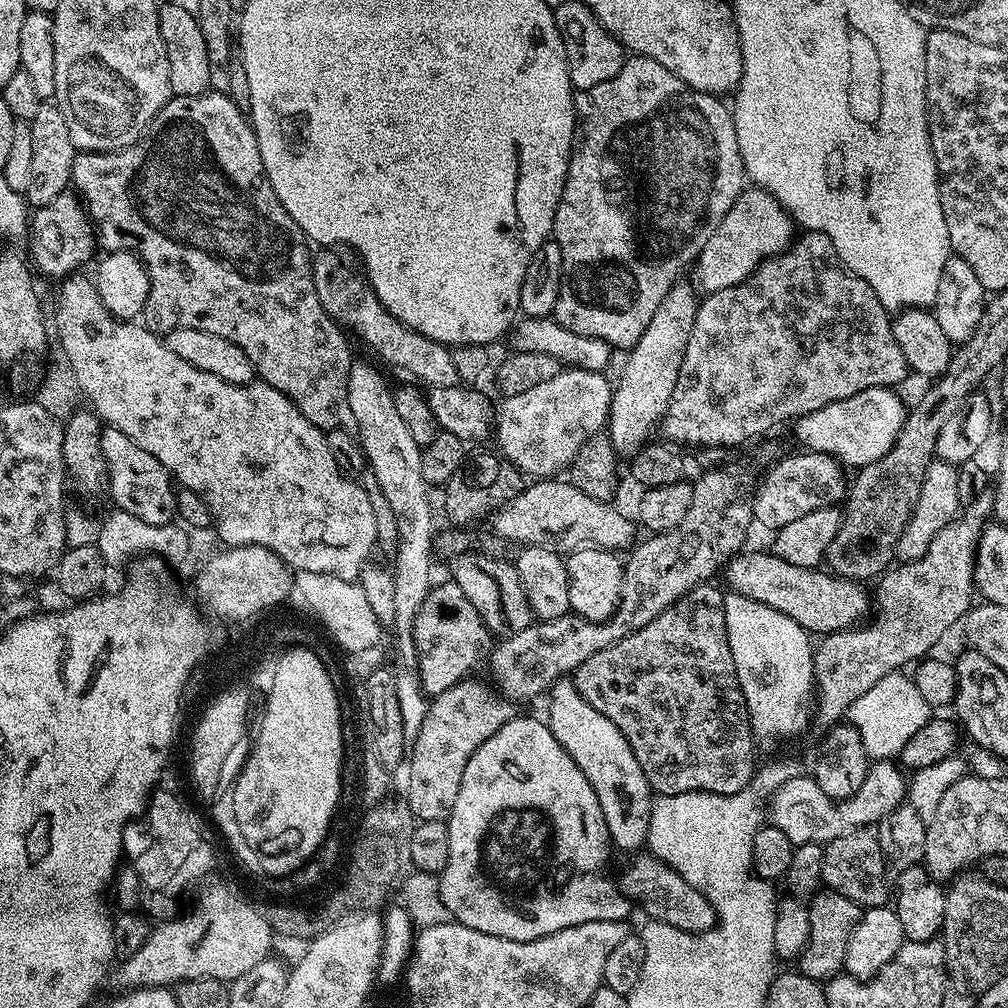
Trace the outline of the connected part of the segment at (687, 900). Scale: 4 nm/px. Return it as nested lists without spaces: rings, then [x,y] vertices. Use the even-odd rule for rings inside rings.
[[[636,854],[631,857],[628,869],[618,876],[621,892],[629,901],[641,904],[653,921],[669,924],[687,932],[708,932],[716,927],[717,915],[712,904],[694,886],[688,885],[668,864],[653,854]]]

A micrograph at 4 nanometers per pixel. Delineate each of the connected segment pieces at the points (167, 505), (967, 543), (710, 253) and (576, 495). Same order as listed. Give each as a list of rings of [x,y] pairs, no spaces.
[[[109,427],[101,431],[100,449],[108,467],[106,492],[112,495],[117,509],[128,511],[143,522],[152,524],[170,524],[177,519],[177,489],[172,488],[170,473],[160,465],[158,458],[154,458],[154,454],[146,454],[146,450],[130,442],[122,430]]]
[[[991,491],[983,492],[977,500],[971,501],[952,523],[938,530],[934,542],[930,542],[930,550],[926,550],[922,558],[897,563],[879,577],[875,585],[876,592],[874,588],[874,615],[871,619],[859,626],[846,628],[842,632],[829,632],[821,639],[824,640],[821,644],[815,645],[812,661],[816,675],[814,692],[818,699],[815,701],[814,708],[819,715],[821,712],[824,716],[842,715],[840,717],[843,717],[853,702],[870,690],[870,686],[877,685],[882,678],[886,678],[892,672],[907,669],[907,664],[912,666],[925,659],[931,653],[928,651],[955,624],[957,627],[963,621],[968,615],[968,609],[974,604],[972,575],[976,565],[976,547],[980,545],[980,532],[985,524],[989,523],[994,506],[995,498]]]
[[[757,186],[745,187],[734,202],[734,206],[730,206],[726,218],[722,218],[722,222],[718,222],[718,230],[714,230],[714,234],[710,234],[706,246],[694,261],[696,276],[700,279],[701,284],[699,287],[701,289],[704,287],[703,291],[710,293],[726,290],[726,286],[734,286],[738,282],[742,282],[755,268],[759,268],[761,262],[769,260],[771,256],[777,256],[779,252],[788,251],[794,240],[792,228],[794,229],[792,215],[768,193],[767,189]]]
[[[540,478],[529,483],[518,498],[499,508],[491,517],[490,528],[502,538],[510,538],[521,546],[545,548],[561,554],[577,552],[579,548],[627,549],[633,543],[632,535],[637,525],[632,525],[612,507],[611,503],[596,501],[560,478]]]

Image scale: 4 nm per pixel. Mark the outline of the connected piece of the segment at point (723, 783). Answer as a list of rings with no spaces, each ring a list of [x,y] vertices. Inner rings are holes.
[[[707,583],[690,590],[685,596],[678,598],[678,602],[674,602],[669,608],[662,610],[662,614],[658,614],[658,618],[654,618],[654,622],[642,626],[642,630],[634,630],[634,634],[622,638],[622,642],[614,642],[614,646],[606,646],[606,650],[598,650],[598,654],[586,658],[586,662],[582,662],[582,666],[578,666],[574,673],[574,683],[578,694],[582,694],[582,698],[586,698],[586,702],[590,702],[590,706],[594,706],[594,710],[598,710],[598,714],[606,714],[606,718],[610,718],[610,722],[614,722],[614,726],[618,726],[618,730],[622,730],[626,742],[630,742],[630,746],[634,750],[634,758],[638,758],[638,766],[642,766],[642,770],[646,774],[648,785],[652,787],[653,793],[661,796],[690,794],[691,792],[738,794],[751,782],[753,773],[758,767],[752,750],[754,737],[748,707],[744,705],[744,692],[740,689],[740,683],[734,670],[734,658],[730,654],[730,642],[726,638],[725,593],[712,587],[711,583]]]

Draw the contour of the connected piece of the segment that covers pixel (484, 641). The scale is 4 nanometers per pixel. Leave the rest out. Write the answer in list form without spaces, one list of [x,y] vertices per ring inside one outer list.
[[[450,578],[445,579],[445,584],[437,583],[428,591],[426,602],[422,602],[412,624],[411,634],[416,646],[414,667],[420,675],[424,695],[429,698],[450,690],[465,679],[471,673],[468,671],[480,659],[480,663],[485,659],[486,650],[494,644],[494,637],[482,622],[478,610],[474,610],[470,598],[462,594],[462,586]]]

